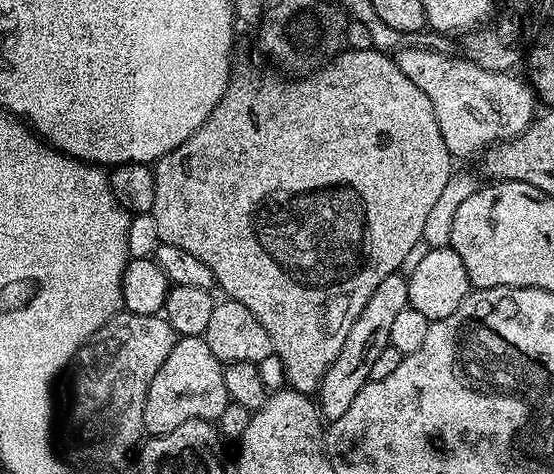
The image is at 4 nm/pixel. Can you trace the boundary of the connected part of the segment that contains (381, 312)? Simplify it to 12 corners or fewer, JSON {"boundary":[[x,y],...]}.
{"boundary":[[388,275],[352,323],[318,384],[327,422],[370,380],[408,305],[407,278]]}

